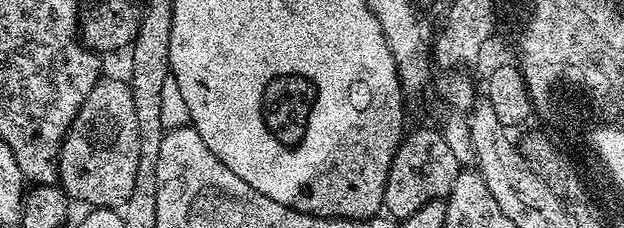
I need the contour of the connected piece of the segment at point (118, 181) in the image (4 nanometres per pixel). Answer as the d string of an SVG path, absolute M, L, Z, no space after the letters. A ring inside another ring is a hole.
M100 79L99 83L93 86L89 98L85 98L81 110L71 123L71 129L67 131L67 137L63 139L63 145L59 151L58 183L72 201L80 200L83 204L91 204L87 206L92 209L113 208L119 210L123 208L133 192L137 164L138 124L131 85L126 79Z

